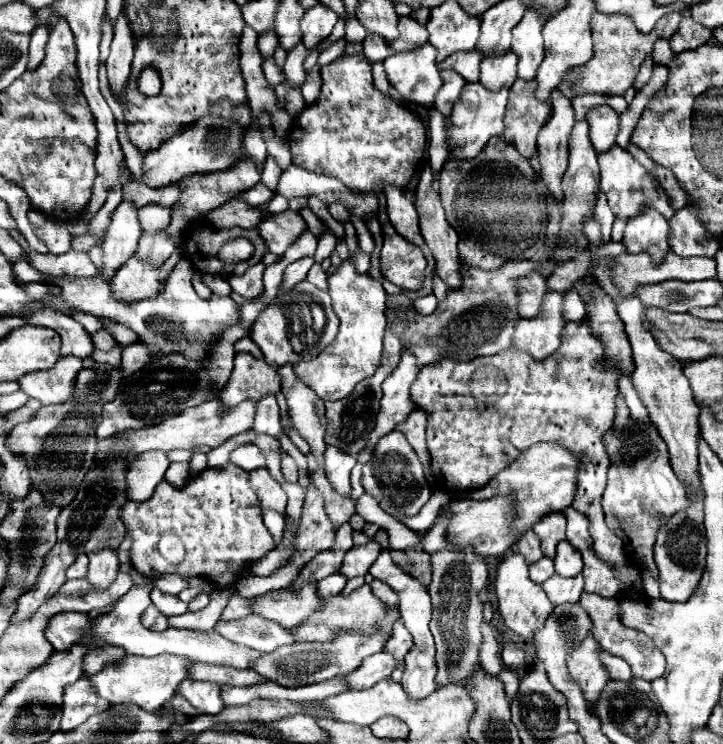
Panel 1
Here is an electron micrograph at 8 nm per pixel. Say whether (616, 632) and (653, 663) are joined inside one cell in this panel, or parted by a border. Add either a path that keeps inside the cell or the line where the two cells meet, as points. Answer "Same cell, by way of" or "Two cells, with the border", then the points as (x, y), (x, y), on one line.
Same cell, by way of (633, 638)

